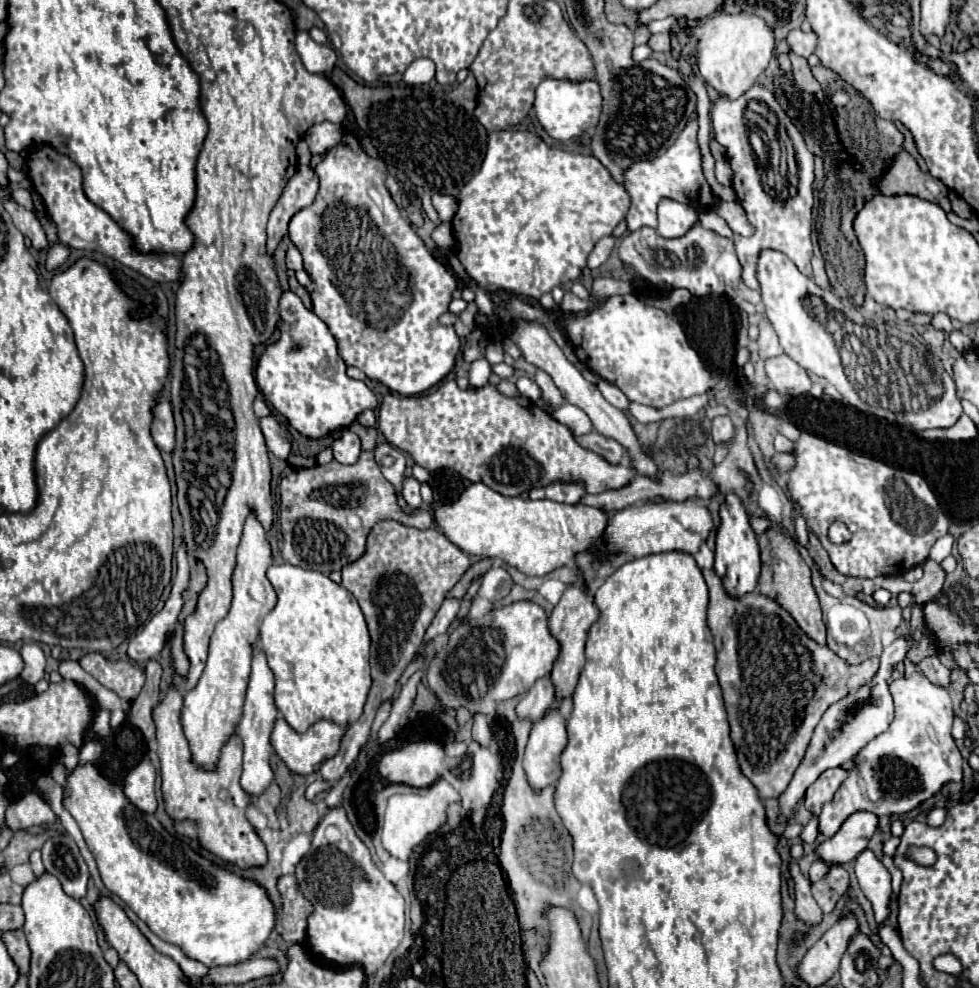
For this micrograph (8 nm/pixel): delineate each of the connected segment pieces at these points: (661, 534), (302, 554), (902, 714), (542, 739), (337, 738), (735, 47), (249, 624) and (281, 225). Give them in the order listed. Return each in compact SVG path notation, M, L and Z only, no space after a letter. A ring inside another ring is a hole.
M645 502L641 506L629 506L621 512L615 512L609 518L609 526L605 530L605 546L603 550L609 554L603 562L597 562L595 552L585 552L585 554L577 554L575 564L577 568L583 570L583 576L587 580L587 588L589 582L593 578L605 578L609 574L613 574L613 570L617 570L621 564L641 558L641 556L649 556L649 554L657 554L657 552L685 552L685 554L695 554L701 546L701 542L705 542L709 530L713 528L713 520L707 508L703 508L699 502L661 502L661 504L653 504L653 502Z
M361 452L359 460L351 466L331 460L325 466L293 468L293 472L281 480L279 492L279 522L283 534L281 554L289 564L303 570L329 574L357 560L357 556L365 552L365 536L377 520L393 518L415 528L429 528L433 524L427 508L415 508L411 512L401 510L397 490L381 474L373 452Z
M923 674L897 678L889 684L889 690L895 700L895 718L883 734L875 736L857 754L863 758L855 760L837 796L823 806L819 832L825 838L833 836L843 820L857 810L869 810L877 816L903 814L931 798L945 782L959 782L963 776L961 752L951 736L955 716L947 690L931 684Z
M551 708L531 726L523 768L533 788L555 784L561 776L559 756L567 744L565 718L559 708Z
M279 718L275 722L273 734L271 734L271 744L273 744L273 750L277 752L277 756L287 764L287 768L293 774L303 774L305 776L305 774L315 772L315 764L317 764L317 770L319 770L325 760L329 760L337 754L343 732L345 732L343 726L333 724L331 720L319 720L307 732L299 734L299 732L293 732L293 728L289 728L289 724L283 718Z
M717 14L705 20L703 26L695 28L699 38L699 76L707 86L715 88L719 96L737 100L745 94L757 80L757 76L767 68L773 56L773 32L759 16L749 14Z
M251 514L245 522L243 538L237 550L237 566L231 578L233 584L231 610L217 624L211 636L207 666L197 686L185 696L185 708L181 716L183 732L189 740L193 760L207 770L215 768L221 746L225 744L225 740L241 720L241 708L251 672L251 644L259 638L259 626L263 622L263 616L269 610L273 610L273 604L277 602L277 594L273 592L273 586L265 576L269 566L271 566L271 546L267 542L267 534Z
M305 164L299 168L299 172L293 174L293 178L289 180L289 184L285 186L279 202L275 204L271 216L269 216L269 224L267 224L267 248L269 254L275 252L279 240L287 234L287 224L289 220L301 210L307 208L315 202L319 190L319 178L315 174L315 170Z

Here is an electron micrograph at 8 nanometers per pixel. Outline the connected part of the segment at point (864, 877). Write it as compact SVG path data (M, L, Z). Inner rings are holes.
M867 850L867 860L859 860L857 864L857 880L865 896L871 900L875 910L875 920L883 922L889 914L889 896L891 896L891 876L885 866L875 858L871 850Z

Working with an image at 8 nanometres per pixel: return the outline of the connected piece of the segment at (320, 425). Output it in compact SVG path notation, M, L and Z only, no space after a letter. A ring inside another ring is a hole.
M283 292L281 296L281 320L279 320L281 338L279 342L267 346L265 354L259 358L255 380L259 390L265 394L267 402L287 418L287 422L307 438L321 438L335 428L347 428L363 410L377 408L375 394L361 380L353 380L345 374L345 362L337 354L337 344L323 320L319 320L311 310L303 306L299 296L293 292Z

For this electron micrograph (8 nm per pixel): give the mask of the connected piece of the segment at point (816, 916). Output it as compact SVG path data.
M791 864L791 876L795 880L795 916L807 926L815 926L821 922L823 912L811 896L811 882L801 876L799 866Z

